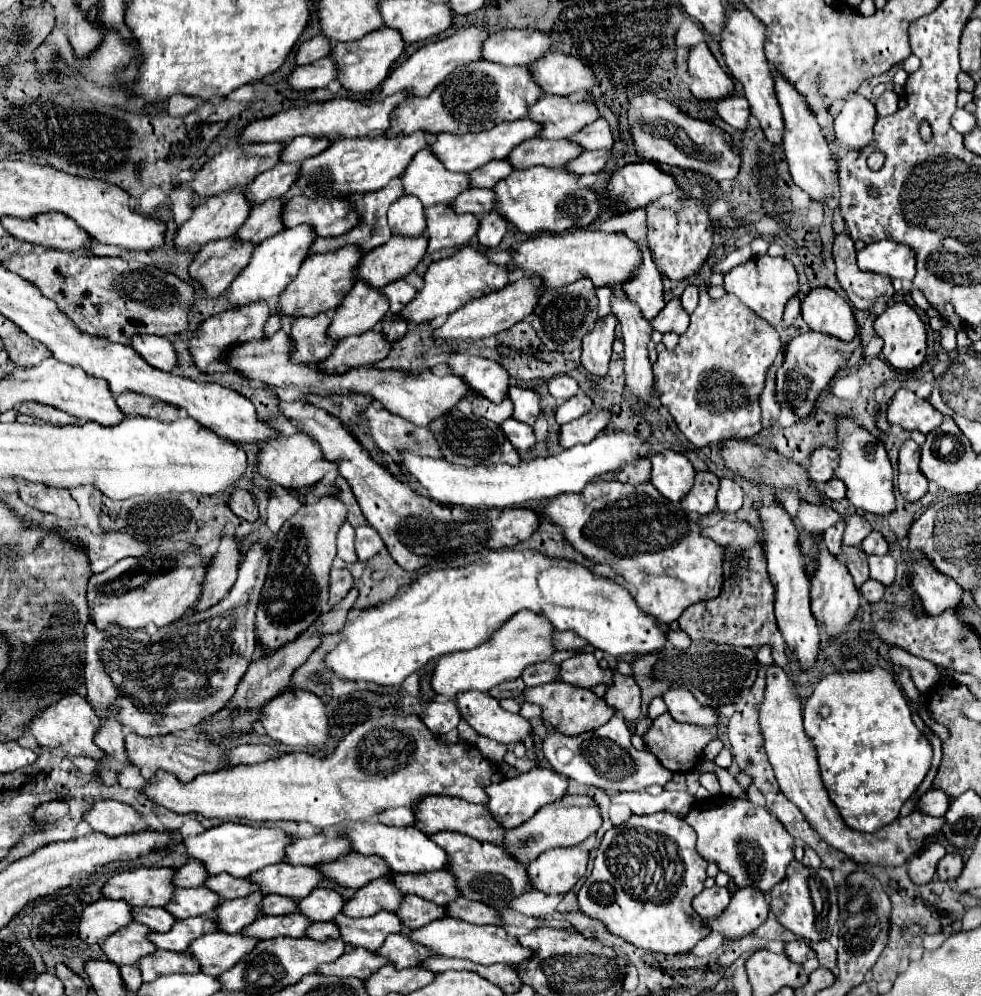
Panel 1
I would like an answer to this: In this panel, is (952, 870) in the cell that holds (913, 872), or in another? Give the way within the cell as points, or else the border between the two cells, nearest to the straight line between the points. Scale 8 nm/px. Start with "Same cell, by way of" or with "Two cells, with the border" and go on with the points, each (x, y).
Two cells, with the border (937, 875), (938, 864), (942, 861), (942, 858), (946, 856), (946, 854), (949, 851)

